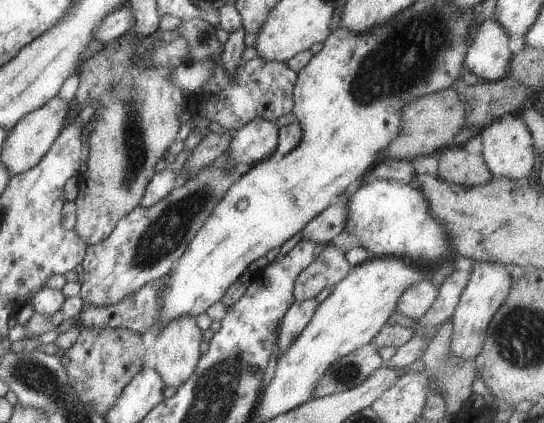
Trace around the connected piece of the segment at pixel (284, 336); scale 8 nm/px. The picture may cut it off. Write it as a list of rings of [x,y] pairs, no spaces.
[[[316,298],[304,302],[295,302],[287,310],[280,323],[279,336],[277,336],[277,356],[283,356],[285,350],[293,344],[293,340],[303,332],[303,328],[311,321],[319,302]]]

